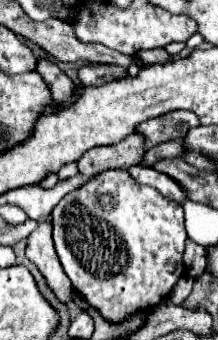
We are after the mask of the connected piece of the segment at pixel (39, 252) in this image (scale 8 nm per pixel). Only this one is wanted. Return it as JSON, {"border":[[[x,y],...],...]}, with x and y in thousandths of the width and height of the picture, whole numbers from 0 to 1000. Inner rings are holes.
{"border":[[[193,653],[183,671],[165,671],[128,694],[119,753],[174,782],[174,794],[211,818],[229,853],[257,865],[257,876],[275,888],[321,888],[339,871],[339,847],[330,847],[312,812],[294,812],[294,794],[275,788],[275,765],[257,765],[229,653]]]}

